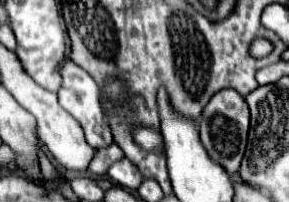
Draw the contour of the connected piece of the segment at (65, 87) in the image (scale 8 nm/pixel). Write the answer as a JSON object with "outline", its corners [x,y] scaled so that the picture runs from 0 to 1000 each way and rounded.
{"outline":[[[225,297],[211,327],[211,376],[218,416],[197,455],[204,515],[280,614],[308,723],[329,743],[377,723],[391,703],[391,663],[356,604],[336,406],[246,297]]]}

